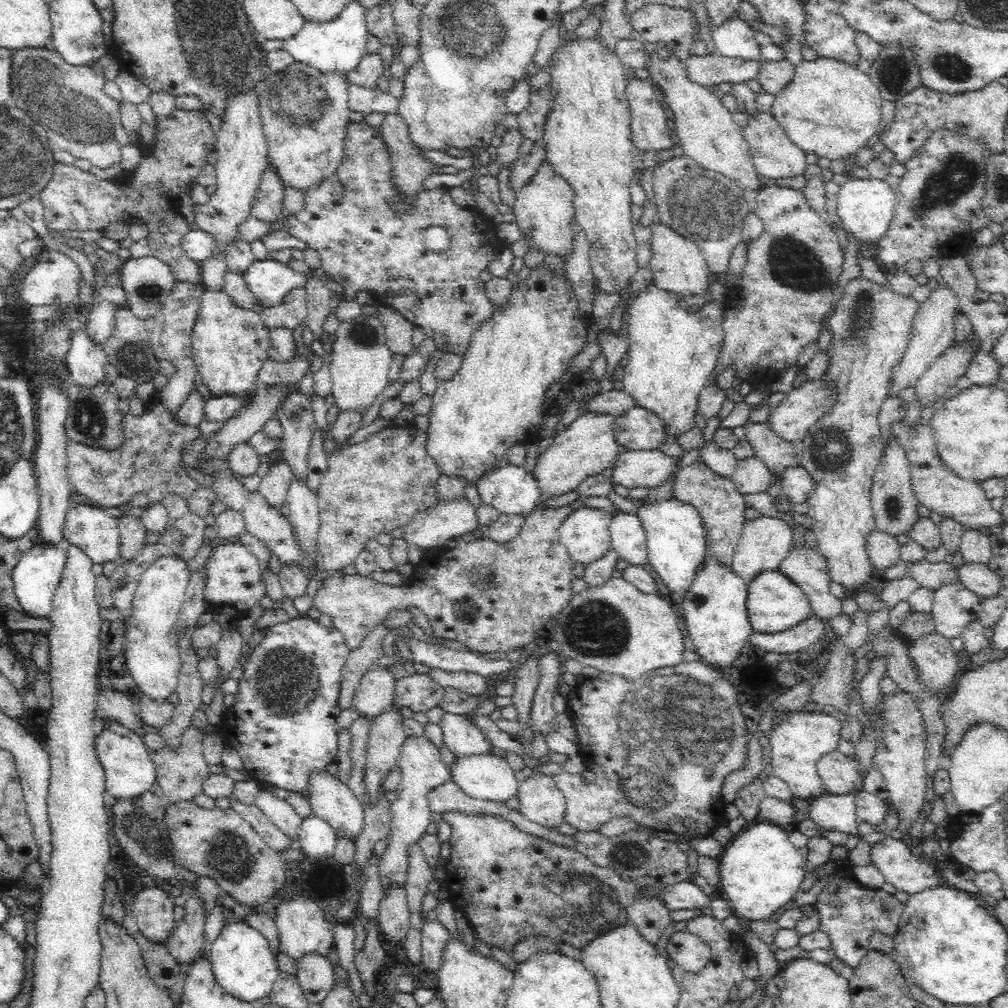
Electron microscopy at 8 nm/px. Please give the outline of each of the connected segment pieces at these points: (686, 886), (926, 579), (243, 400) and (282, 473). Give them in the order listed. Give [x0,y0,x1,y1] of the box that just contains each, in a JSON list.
[[663,878,712,912],[906,559,957,591],[204,387,254,423],[257,460,293,508]]

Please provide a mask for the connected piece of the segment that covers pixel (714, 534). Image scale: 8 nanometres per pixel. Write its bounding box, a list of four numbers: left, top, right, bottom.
[673,460,746,565]

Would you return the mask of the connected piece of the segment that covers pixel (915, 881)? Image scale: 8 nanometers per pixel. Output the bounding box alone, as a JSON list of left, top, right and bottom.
[870,835,943,895]

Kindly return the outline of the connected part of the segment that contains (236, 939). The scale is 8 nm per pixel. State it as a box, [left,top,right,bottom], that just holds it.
[208,920,280,1001]

